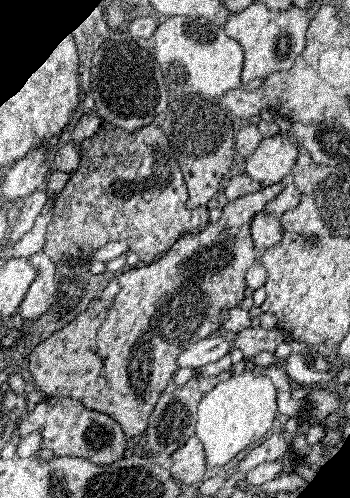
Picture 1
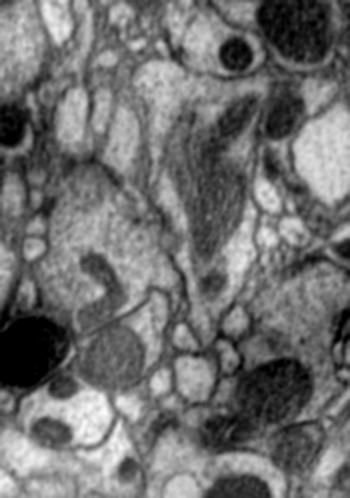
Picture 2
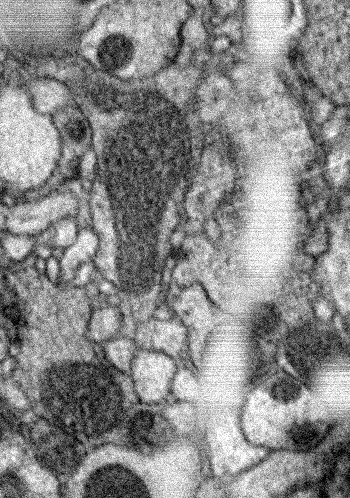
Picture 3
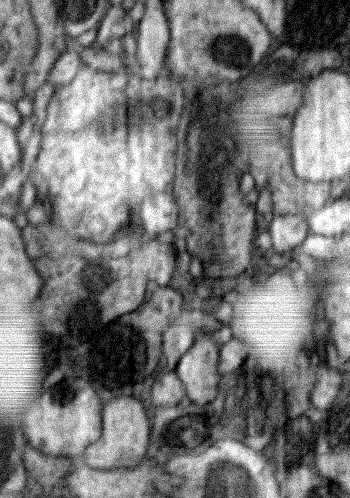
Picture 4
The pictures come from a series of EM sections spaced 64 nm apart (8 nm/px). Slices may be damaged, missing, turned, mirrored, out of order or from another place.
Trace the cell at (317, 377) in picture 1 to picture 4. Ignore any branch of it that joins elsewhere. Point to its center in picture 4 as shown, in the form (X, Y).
(321, 248)

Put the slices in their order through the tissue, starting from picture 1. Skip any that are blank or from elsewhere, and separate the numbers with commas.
1, 2, 3, 4

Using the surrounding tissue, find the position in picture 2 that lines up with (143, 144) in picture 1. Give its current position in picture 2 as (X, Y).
(82, 309)

